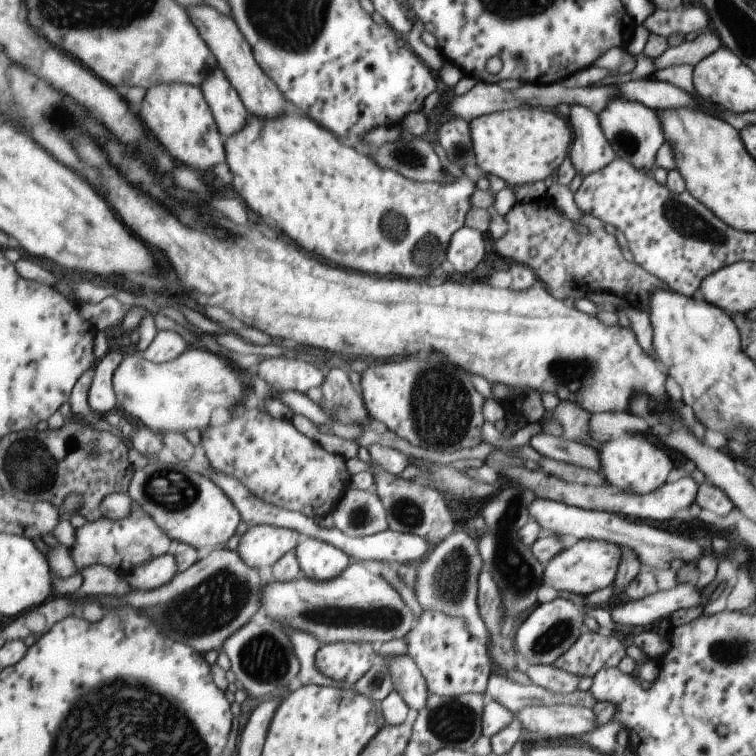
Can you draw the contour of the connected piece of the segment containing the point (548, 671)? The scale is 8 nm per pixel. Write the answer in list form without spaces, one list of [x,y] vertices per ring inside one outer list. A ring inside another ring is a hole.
[[[531,664],[525,673],[530,682],[554,694],[572,694],[578,688],[581,679],[579,676],[559,669],[554,664]]]

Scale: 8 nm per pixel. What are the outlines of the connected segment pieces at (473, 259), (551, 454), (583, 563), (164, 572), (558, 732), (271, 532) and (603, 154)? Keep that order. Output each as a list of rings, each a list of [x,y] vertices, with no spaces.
[[[464,226],[453,234],[446,258],[450,260],[458,276],[465,279],[480,264],[484,258],[484,252],[486,252],[486,244],[484,244],[482,233]]]
[[[539,433],[532,436],[530,444],[544,458],[565,462],[586,468],[586,470],[600,471],[600,456],[597,450],[584,443],[570,442],[564,438],[556,438],[550,434]]]
[[[580,539],[548,562],[544,569],[544,584],[554,590],[574,592],[574,594],[587,597],[592,592],[596,592],[598,588],[606,588],[608,584],[612,584],[618,562],[622,562],[624,558],[625,552],[620,552],[617,544]]]
[[[168,553],[160,558],[154,558],[152,562],[145,562],[126,577],[135,590],[149,591],[169,585],[176,574],[178,574],[176,555]]]
[[[526,706],[514,713],[522,729],[536,738],[578,738],[600,728],[593,709],[583,706]]]
[[[254,525],[241,534],[236,551],[251,567],[274,566],[286,553],[296,549],[298,534],[290,527]]]
[[[572,106],[568,114],[573,123],[574,146],[570,162],[582,180],[616,160],[617,154],[606,140],[598,115],[586,106]]]

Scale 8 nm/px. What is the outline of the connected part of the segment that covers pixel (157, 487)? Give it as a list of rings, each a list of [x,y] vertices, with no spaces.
[[[159,459],[148,462],[135,471],[129,493],[135,504],[152,514],[171,539],[194,546],[199,551],[201,548],[222,547],[240,524],[241,512],[225,491],[202,478],[200,473],[189,470],[182,460],[176,464]]]

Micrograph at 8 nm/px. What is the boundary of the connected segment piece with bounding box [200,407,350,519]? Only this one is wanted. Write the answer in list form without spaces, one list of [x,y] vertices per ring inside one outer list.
[[[258,407],[246,409],[244,414],[240,416],[231,416],[226,424],[220,426],[209,425],[208,429],[202,431],[202,440],[200,440],[202,448],[206,450],[206,456],[209,465],[224,472],[226,476],[232,476],[240,484],[243,484],[254,496],[277,506],[284,510],[292,512],[300,512],[308,518],[317,519],[326,517],[332,512],[332,506],[336,502],[336,498],[342,496],[342,492],[348,488],[350,484],[350,474],[346,470],[346,462],[340,454],[330,454],[326,452],[318,442],[306,438],[304,434],[300,434],[290,420],[278,420],[272,418],[270,413],[260,412]]]

